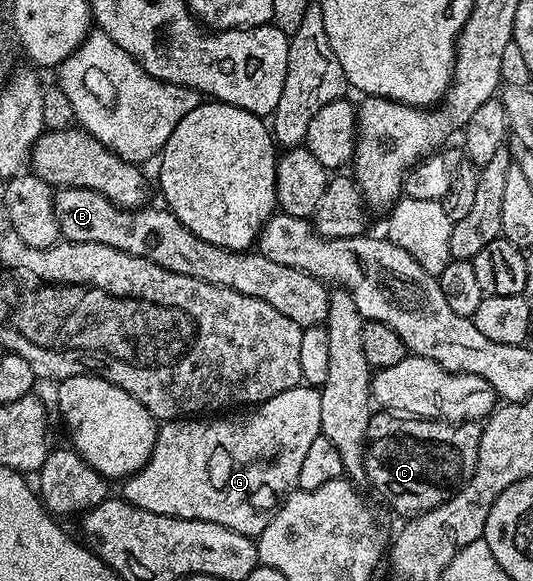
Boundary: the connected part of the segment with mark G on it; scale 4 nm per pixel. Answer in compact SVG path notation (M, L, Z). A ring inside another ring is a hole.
M304 384L295 388L287 388L287 392L279 392L279 396L271 396L271 400L254 405L250 414L237 412L234 418L205 418L206 416L190 416L184 420L169 420L157 431L155 446L147 464L143 464L141 470L124 479L123 497L125 501L133 506L143 508L147 512L155 512L163 516L172 518L186 518L187 520L203 520L211 524L223 524L223 528L231 528L231 532L248 534L250 536L260 536L263 528L267 528L269 519L273 517L273 511L281 505L286 494L290 493L297 486L299 480L299 467L303 465L303 459L310 444L316 438L321 437L321 421L319 415L321 411L321 392L316 386L306 386Z

